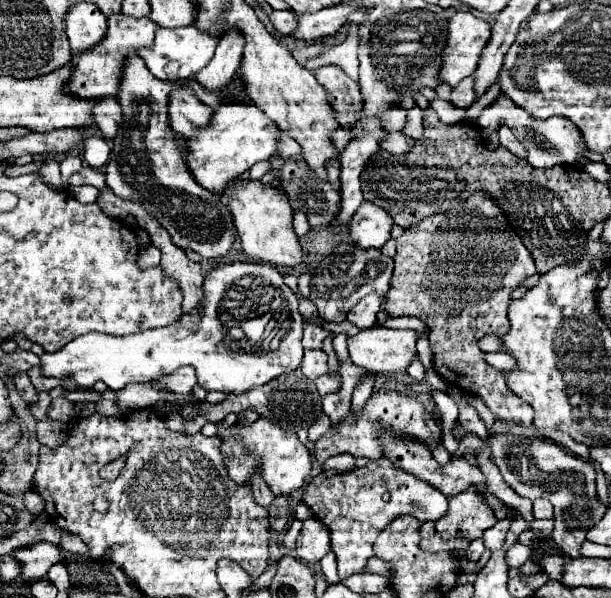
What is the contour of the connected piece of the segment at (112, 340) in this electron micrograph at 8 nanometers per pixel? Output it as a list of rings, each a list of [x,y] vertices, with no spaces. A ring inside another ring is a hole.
[[[234,262],[214,266],[204,280],[204,298],[198,308],[184,312],[174,324],[154,330],[144,330],[128,336],[110,336],[100,332],[88,332],[78,336],[62,350],[40,356],[44,376],[54,376],[58,380],[72,380],[80,388],[92,388],[98,380],[106,382],[110,390],[120,390],[130,382],[150,382],[172,374],[180,366],[194,366],[198,384],[206,390],[234,392],[242,394],[250,388],[262,386],[280,374],[288,374],[302,362],[302,324],[304,318],[298,312],[296,294],[284,284],[284,276],[268,264],[262,262]]]

